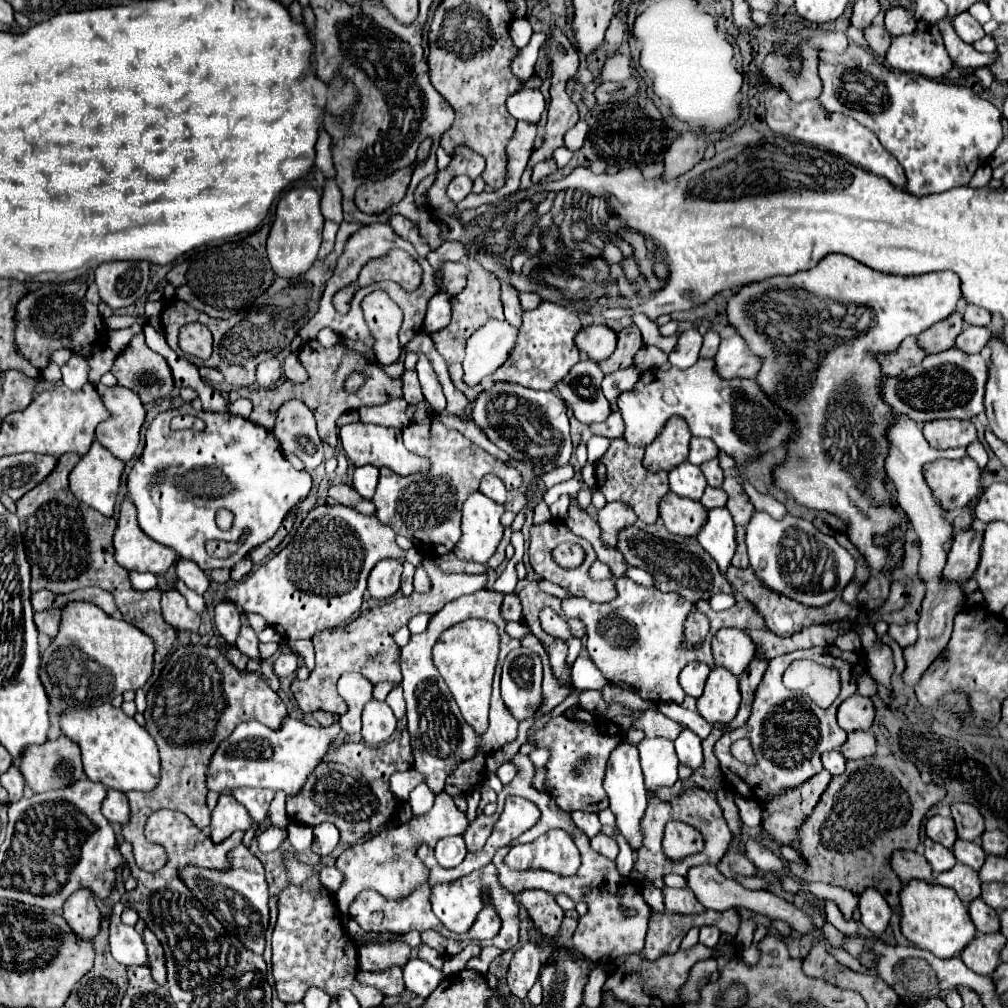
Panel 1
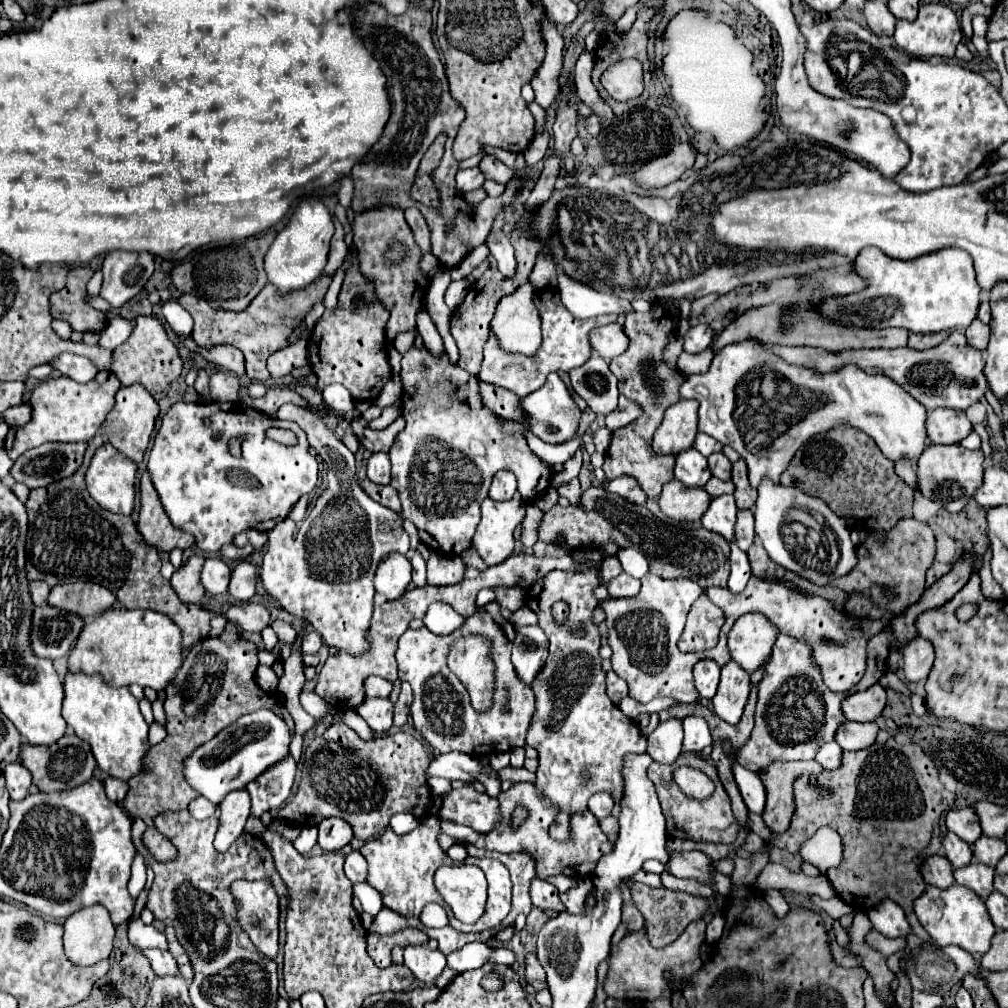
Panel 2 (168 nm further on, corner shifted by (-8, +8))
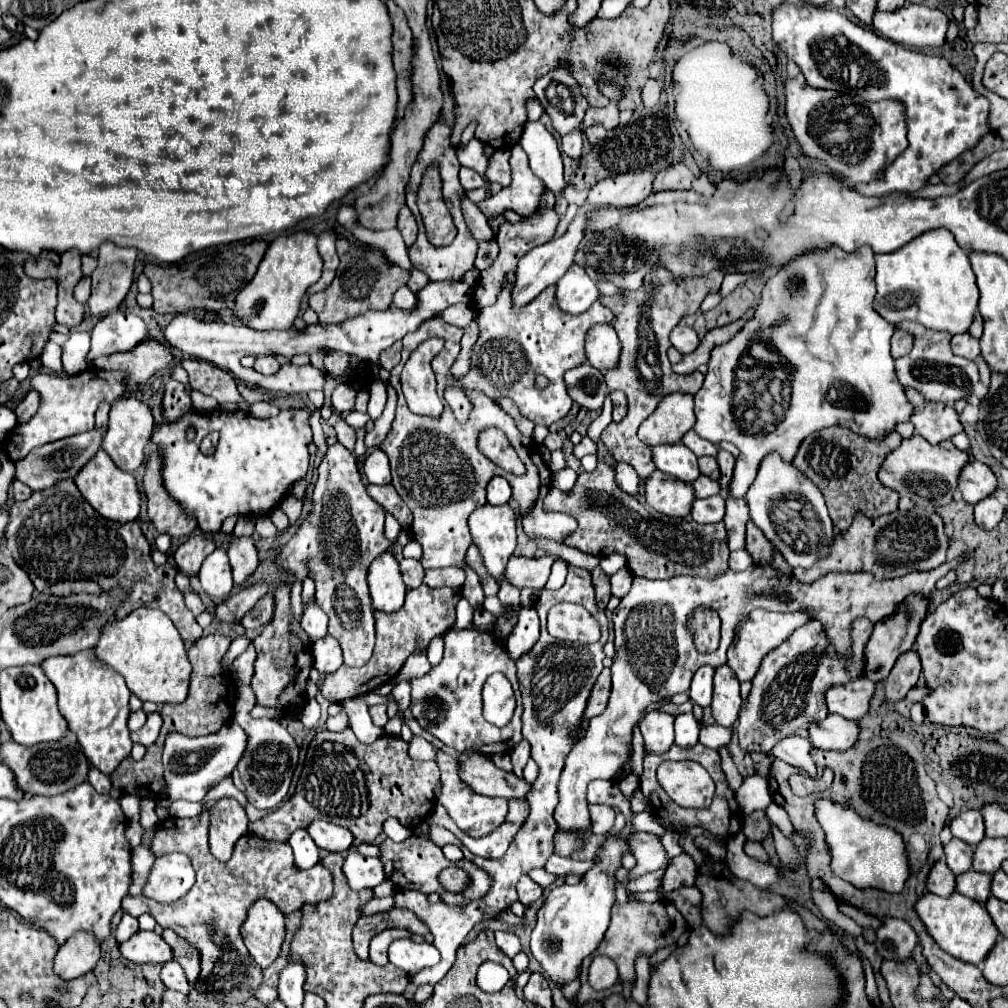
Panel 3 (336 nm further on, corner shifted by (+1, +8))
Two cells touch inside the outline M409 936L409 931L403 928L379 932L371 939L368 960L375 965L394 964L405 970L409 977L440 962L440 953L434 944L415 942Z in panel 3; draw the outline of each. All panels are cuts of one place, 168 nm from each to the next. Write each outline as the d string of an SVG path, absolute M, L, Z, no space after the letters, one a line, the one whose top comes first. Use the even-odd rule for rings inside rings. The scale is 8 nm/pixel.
M389 928L379 932L371 939L368 960L375 965L387 965L389 963L388 946L391 942L399 938L409 938L409 936L411 936L409 931L403 928Z
M399 938L388 946L388 959L390 964L405 970L410 977L423 968L436 966L440 962L440 953L436 946L429 942Z

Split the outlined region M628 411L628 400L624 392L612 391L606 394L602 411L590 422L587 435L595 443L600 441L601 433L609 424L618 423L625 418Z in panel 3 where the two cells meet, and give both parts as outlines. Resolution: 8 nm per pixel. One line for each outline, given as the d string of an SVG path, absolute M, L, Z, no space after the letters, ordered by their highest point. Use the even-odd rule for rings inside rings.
M612 391L610 392L610 397L612 398L613 403L612 421L614 423L621 422L628 411L627 397L622 391Z
M608 392L606 394L606 400L604 400L604 405L602 406L602 411L596 414L594 420L590 422L588 432L586 432L588 437L595 443L600 441L603 430L605 430L609 424L612 424L612 409L612 398L610 397L610 392Z

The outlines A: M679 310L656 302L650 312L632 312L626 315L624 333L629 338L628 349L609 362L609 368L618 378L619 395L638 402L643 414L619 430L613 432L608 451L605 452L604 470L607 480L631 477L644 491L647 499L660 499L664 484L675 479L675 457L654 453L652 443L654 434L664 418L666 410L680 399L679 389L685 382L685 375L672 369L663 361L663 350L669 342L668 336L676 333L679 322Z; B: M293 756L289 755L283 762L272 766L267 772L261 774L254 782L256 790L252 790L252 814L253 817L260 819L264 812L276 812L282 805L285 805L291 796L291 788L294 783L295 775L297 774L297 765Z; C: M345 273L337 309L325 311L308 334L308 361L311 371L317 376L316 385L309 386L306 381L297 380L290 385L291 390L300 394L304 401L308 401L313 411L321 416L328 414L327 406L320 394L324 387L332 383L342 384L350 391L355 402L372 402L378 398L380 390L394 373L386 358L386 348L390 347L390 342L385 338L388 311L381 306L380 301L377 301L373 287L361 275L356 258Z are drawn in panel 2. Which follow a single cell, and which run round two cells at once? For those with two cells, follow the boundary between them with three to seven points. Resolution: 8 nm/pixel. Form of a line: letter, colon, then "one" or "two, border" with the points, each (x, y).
A: one
B: one
C: one

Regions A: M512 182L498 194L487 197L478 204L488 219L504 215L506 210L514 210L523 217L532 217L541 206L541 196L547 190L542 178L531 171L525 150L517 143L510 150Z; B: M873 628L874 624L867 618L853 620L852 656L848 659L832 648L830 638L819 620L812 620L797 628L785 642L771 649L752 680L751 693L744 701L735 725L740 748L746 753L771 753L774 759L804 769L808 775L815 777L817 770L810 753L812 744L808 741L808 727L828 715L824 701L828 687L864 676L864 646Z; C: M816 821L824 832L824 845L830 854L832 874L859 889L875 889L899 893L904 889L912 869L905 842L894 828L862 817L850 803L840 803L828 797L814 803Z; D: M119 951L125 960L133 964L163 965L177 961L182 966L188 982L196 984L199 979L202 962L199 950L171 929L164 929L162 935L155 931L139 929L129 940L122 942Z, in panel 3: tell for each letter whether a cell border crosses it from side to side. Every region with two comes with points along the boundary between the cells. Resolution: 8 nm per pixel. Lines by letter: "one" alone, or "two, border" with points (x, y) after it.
A: one
B: two, border (807, 737), (786, 734), (771, 747), (770, 752)
C: one
D: two, border (162, 935), (162, 939), (169, 946), (174, 960)

